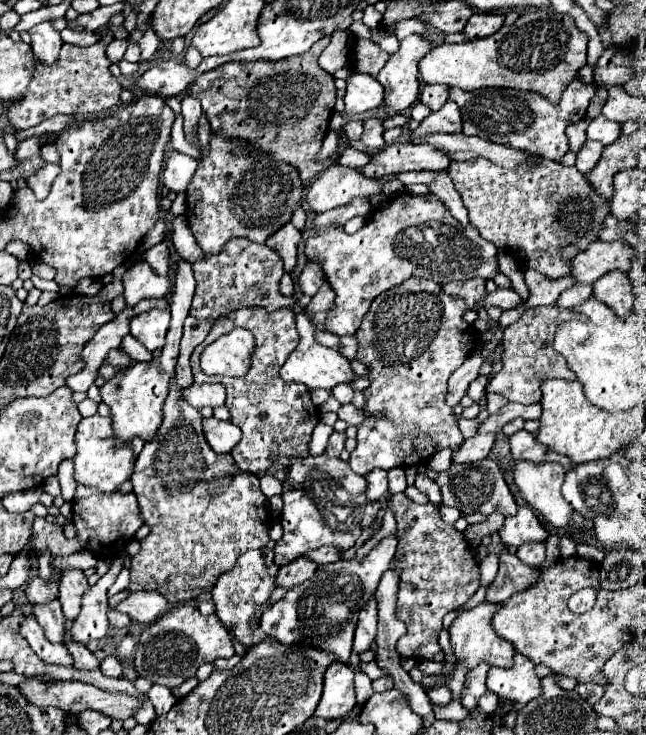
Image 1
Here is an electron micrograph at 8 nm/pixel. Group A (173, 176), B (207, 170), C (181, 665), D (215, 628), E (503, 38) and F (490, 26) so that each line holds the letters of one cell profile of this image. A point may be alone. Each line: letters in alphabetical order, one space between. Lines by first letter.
A
B
C D
E
F

